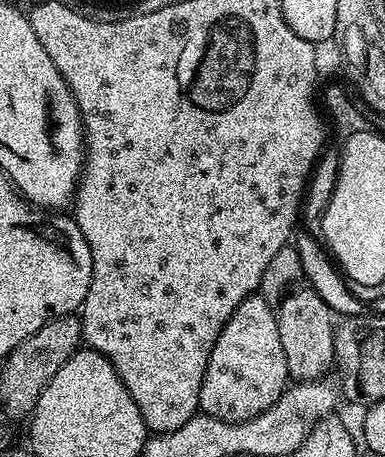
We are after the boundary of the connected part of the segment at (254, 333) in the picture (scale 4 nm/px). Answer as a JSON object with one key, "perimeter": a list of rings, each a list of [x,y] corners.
{"perimeter":[[[259,293],[251,294],[234,308],[234,316],[226,320],[210,352],[202,380],[200,410],[218,420],[245,422],[275,404],[289,382],[273,303]]]}

